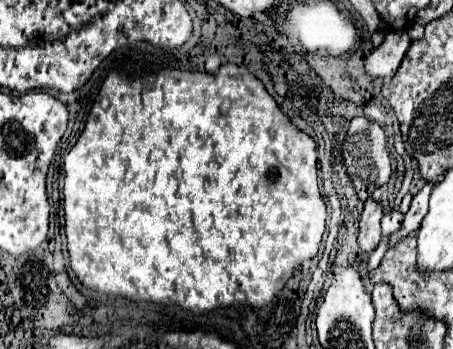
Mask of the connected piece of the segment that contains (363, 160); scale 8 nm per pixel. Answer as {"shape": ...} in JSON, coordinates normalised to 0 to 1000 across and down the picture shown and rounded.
{"shape":[[[786,332],[773,344],[773,367],[764,384],[764,407],[755,418],[755,447],[764,464],[764,487],[781,521],[781,539],[790,550],[790,567],[804,579],[812,562],[821,562],[821,550],[830,539],[839,539],[843,527],[857,521],[865,481],[861,481],[861,441],[852,424],[852,384],[839,367],[839,355],[804,338],[804,332]]]}

